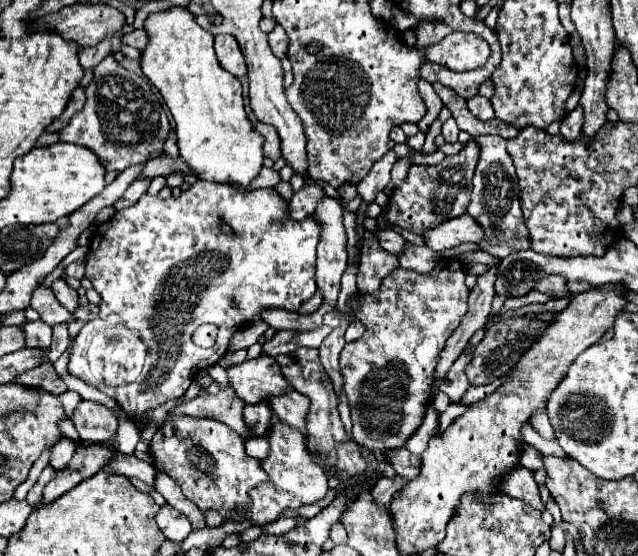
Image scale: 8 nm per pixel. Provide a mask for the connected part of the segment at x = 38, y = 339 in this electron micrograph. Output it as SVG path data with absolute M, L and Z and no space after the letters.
M43 320L27 322L23 326L25 340L29 348L49 348L51 346L51 326L45 324Z

